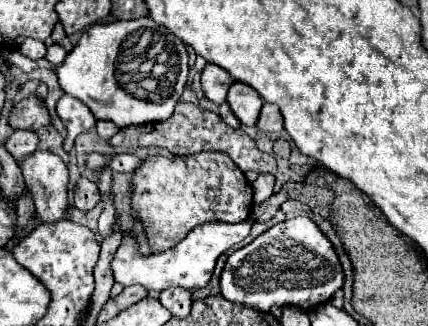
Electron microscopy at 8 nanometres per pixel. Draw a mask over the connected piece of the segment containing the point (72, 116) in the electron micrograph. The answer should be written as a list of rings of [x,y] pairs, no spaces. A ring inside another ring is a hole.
[[[63,94],[59,98],[55,110],[67,128],[67,138],[64,140],[63,148],[66,153],[69,153],[74,145],[75,138],[81,132],[87,132],[89,128],[93,128],[97,120],[93,120],[93,114],[89,112],[89,108],[85,108],[85,104],[81,104],[81,100],[77,100],[69,94]]]

